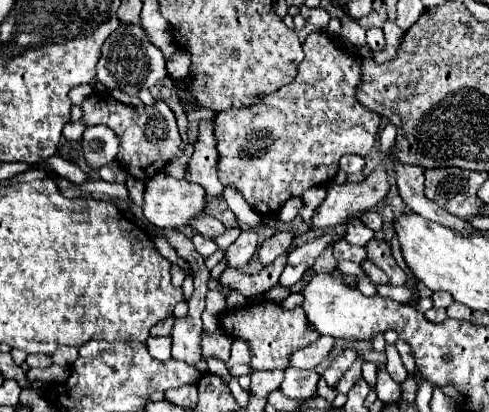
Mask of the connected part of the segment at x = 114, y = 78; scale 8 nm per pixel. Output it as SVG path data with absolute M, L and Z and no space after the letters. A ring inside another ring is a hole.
M122 26L102 46L102 58L96 66L98 82L106 88L122 88L128 94L138 94L140 88L152 88L166 78L166 60L162 52L148 42L142 26Z

